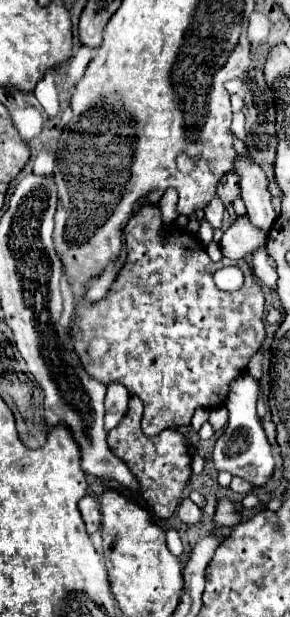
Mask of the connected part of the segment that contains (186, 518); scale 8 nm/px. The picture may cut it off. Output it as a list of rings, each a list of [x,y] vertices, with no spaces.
[[[184,498],[178,508],[178,518],[184,524],[198,524],[200,522],[200,508],[190,498]]]

